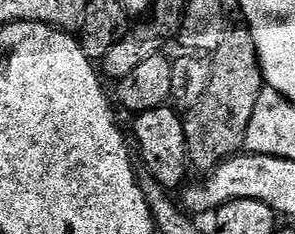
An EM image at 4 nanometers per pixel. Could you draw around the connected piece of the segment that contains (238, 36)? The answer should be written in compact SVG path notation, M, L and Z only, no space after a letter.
M240 26L226 35L225 41L211 54L211 82L203 90L203 98L194 108L184 113L187 150L192 171L212 174L224 160L231 159L244 149L247 126L255 102L266 88L265 76L255 50L255 42L249 37L249 29Z

